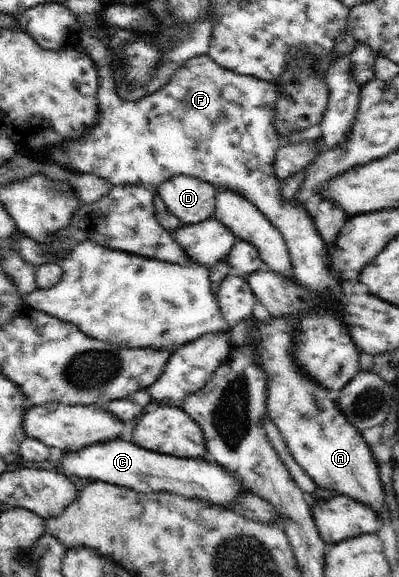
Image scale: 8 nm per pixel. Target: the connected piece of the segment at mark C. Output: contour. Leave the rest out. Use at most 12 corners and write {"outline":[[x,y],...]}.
{"outline":[[120,438],[55,452],[62,472],[222,508],[248,491],[216,462]]}

